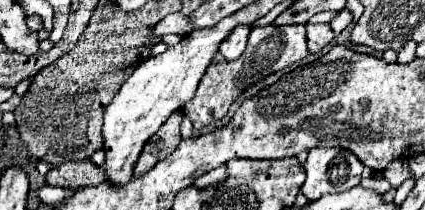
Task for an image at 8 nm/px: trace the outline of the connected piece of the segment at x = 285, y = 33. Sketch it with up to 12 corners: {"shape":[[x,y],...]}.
{"shape":[[254,27],[236,61],[210,63],[182,105],[194,129],[256,81],[308,55],[306,27]]}

